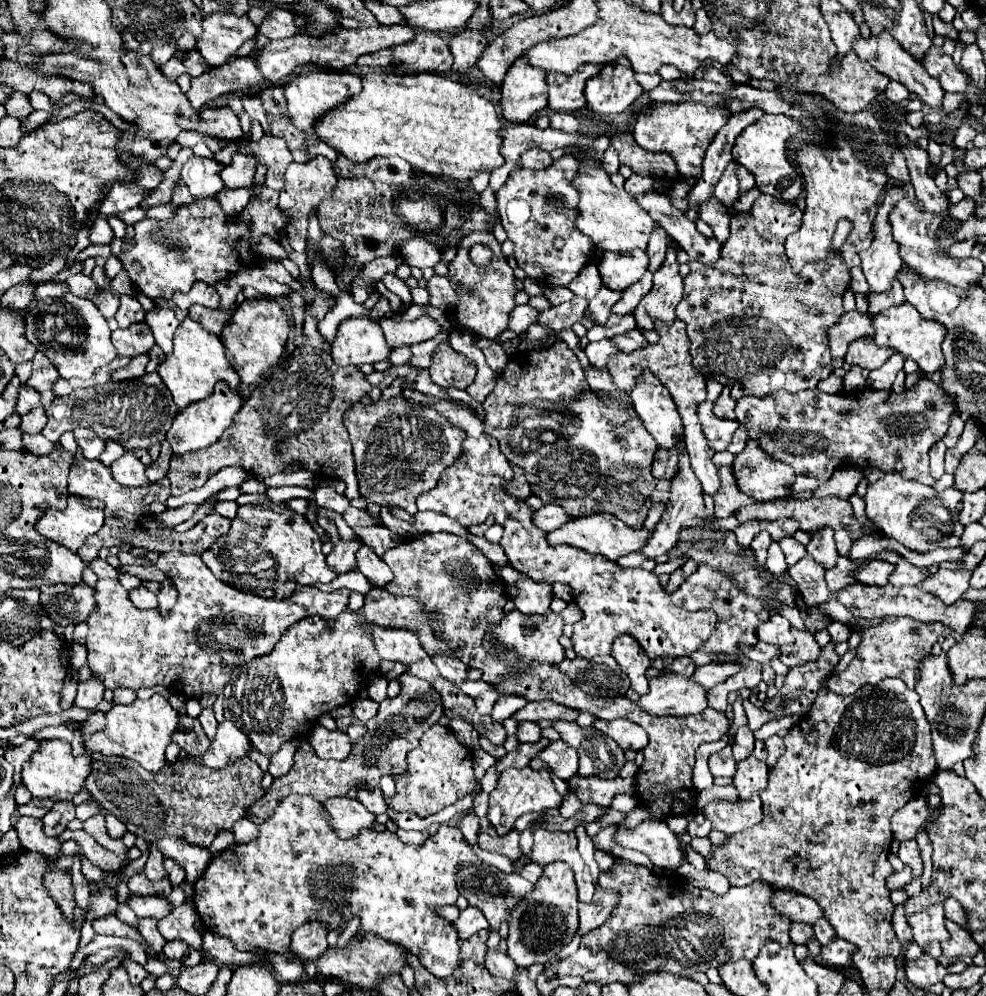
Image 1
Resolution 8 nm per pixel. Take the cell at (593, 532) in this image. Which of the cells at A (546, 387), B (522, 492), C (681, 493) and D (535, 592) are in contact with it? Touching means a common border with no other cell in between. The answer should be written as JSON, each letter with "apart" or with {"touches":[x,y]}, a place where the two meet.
{"A":{"touches":[611,514]},"B":"apart","C":{"touches":[646,542]},"D":"apart"}

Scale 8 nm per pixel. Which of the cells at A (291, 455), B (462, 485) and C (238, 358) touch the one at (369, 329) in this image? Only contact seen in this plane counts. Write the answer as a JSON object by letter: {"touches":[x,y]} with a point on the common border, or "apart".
{"A":{"touches":[339,365]},"B":"apart","C":"apart"}

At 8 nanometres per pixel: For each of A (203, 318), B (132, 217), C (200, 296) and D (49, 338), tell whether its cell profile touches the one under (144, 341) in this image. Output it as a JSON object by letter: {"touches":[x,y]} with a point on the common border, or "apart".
{"A":"apart","B":"apart","C":"apart","D":{"touches":[113,343]}}

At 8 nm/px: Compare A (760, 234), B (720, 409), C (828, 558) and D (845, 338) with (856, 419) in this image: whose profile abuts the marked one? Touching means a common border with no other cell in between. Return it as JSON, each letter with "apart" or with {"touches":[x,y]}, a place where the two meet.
{"A":{"touches":[776,390]},"B":{"touches":[735,411]},"C":"apart","D":"apart"}

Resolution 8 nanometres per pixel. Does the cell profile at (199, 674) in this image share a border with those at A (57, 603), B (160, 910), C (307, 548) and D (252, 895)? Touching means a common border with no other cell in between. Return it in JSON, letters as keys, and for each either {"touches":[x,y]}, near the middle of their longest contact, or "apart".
{"A":{"touches":[95,604]},"B":"apart","C":{"touches":[246,591]},"D":"apart"}

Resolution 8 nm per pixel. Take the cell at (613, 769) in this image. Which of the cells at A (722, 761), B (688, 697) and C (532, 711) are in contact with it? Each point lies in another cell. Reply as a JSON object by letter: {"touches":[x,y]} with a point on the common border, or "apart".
{"A":"apart","B":"apart","C":{"touches":[564,720]}}

